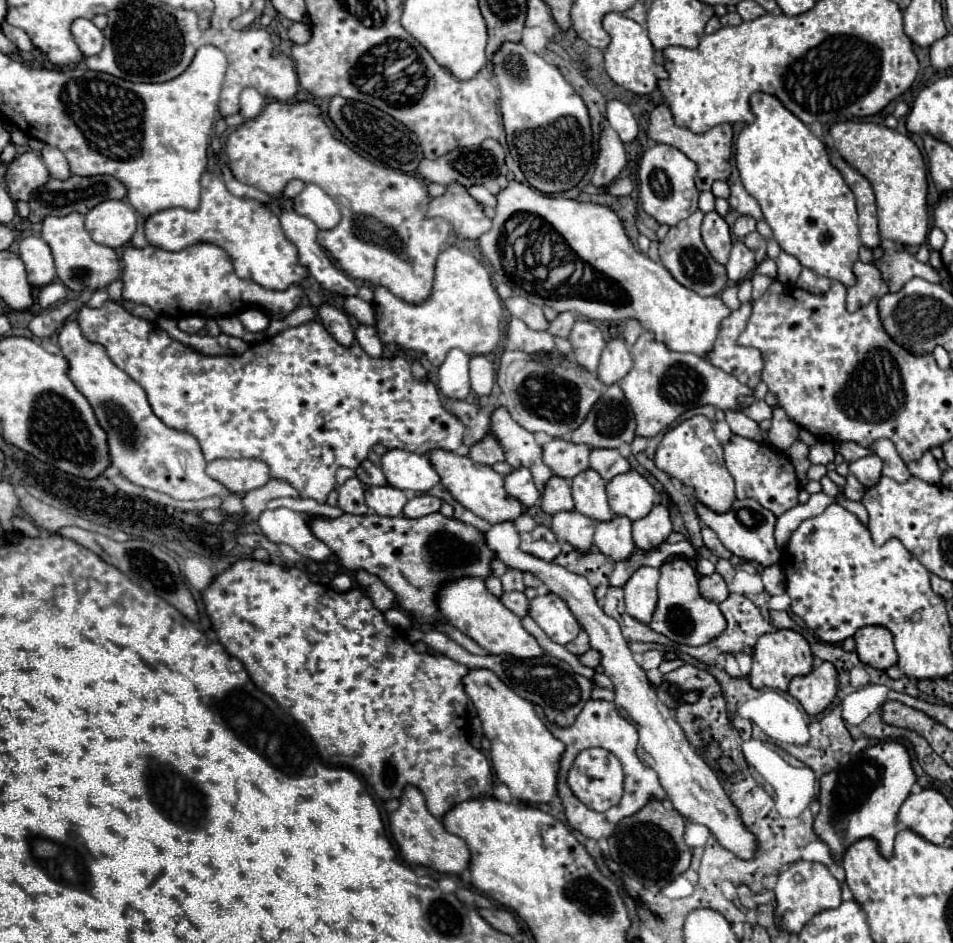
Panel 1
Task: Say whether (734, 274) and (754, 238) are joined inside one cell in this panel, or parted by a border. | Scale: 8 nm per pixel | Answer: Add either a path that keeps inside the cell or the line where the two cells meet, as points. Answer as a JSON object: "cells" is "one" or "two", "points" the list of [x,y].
{"cells":"two","points":[[743,240],[743,242],[752,251],[754,251],[755,262],[757,264]]}

